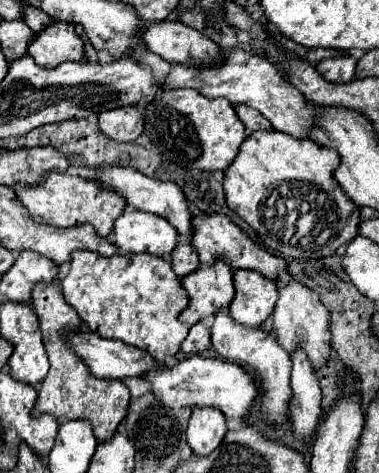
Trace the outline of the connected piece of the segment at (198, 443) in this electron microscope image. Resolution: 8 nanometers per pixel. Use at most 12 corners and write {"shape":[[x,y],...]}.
{"shape":[[193,409],[187,443],[209,455],[227,433],[225,415]]}

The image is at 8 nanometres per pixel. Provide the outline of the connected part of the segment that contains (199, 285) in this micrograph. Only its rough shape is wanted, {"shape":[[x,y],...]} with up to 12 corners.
{"shape":[[221,259],[183,277],[187,325],[225,309],[235,295]]}

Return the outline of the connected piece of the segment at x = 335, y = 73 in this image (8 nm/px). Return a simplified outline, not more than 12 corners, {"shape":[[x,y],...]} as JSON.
{"shape":[[353,55],[323,59],[315,65],[327,81],[353,79],[357,59]]}

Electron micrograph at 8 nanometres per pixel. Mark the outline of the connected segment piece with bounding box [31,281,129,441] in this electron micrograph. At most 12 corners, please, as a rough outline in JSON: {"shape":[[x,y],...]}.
{"shape":[[59,281],[33,289],[49,363],[33,415],[87,419],[97,441],[127,415],[127,385],[103,381],[67,341],[81,319]]}

